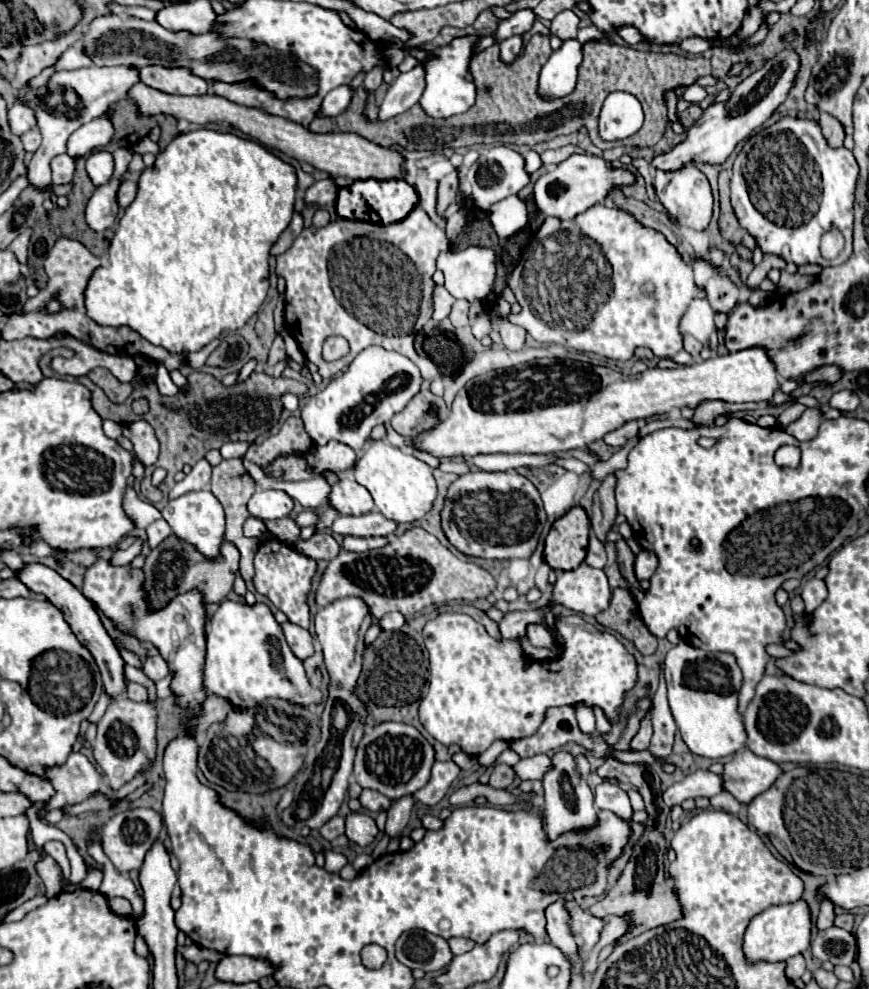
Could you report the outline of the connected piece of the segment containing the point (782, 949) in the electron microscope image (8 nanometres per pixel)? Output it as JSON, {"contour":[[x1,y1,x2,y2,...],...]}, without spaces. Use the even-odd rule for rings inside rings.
{"contour":[[798,900,796,904,782,904,772,906,754,916,744,932,744,956,748,964,756,962,786,962,790,956,802,954,806,948,810,948,810,910,804,900]]}

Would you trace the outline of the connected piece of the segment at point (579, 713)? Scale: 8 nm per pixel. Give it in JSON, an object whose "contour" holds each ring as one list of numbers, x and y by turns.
{"contour":[[578,708,576,710,576,718,578,718,578,726,582,732,594,732,596,726,594,726,594,712,590,708]]}

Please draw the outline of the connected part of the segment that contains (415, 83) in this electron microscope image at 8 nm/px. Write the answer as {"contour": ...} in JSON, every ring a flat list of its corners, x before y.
{"contour":[[418,62,410,72,404,72,394,80,380,106,378,118,388,120,406,112,420,100,424,88,426,88,426,68,424,62]]}

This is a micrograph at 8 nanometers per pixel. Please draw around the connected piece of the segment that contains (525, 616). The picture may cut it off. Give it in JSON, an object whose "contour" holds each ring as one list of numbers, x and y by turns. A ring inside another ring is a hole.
{"contour":[[546,608,536,610,528,610,528,612,508,612,504,614,504,618,498,622,500,634,504,638,518,638,526,634,526,624,536,623,542,624,552,632,552,628,544,623]]}

